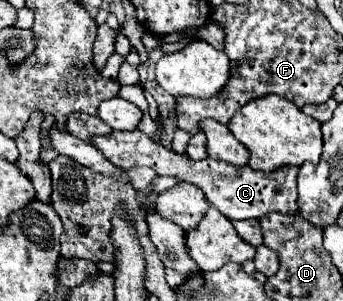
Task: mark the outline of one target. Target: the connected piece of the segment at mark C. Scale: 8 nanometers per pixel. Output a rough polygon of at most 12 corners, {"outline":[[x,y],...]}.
{"outline":[[139,129],[93,145],[197,185],[231,221],[297,211],[299,167],[191,161]]}

